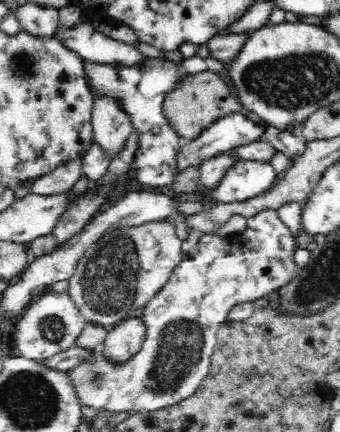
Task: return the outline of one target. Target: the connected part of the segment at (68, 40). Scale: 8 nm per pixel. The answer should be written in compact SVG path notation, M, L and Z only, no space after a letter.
M82 21L74 29L64 29L61 26L58 33L56 33L56 37L68 48L78 53L86 63L90 62L99 65L121 64L122 66L141 69L149 61L149 58L142 51L138 51L136 47L106 37L103 33L97 32L91 23Z

